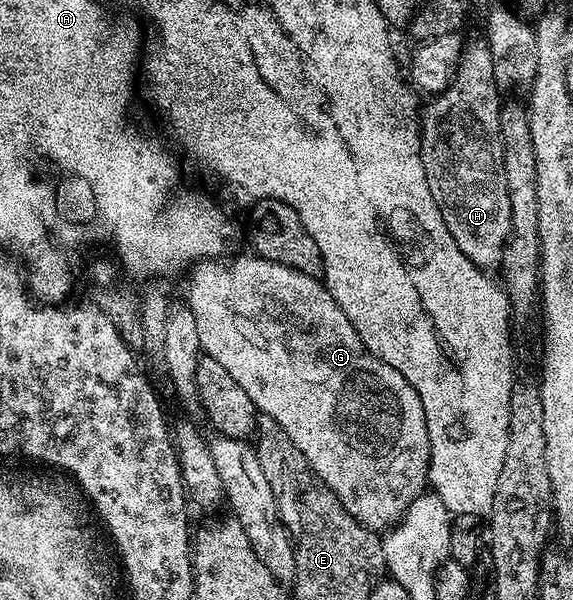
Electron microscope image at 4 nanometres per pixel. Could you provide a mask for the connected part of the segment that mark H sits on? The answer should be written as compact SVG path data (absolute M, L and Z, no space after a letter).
M488 43L464 45L457 70L442 92L436 93L429 105L424 105L419 120L421 157L427 174L427 186L431 186L431 198L441 207L443 222L451 232L451 238L482 270L493 270L501 263L505 240L511 230L511 194L507 194L507 174L503 162L501 141L502 93L493 77L493 55Z

